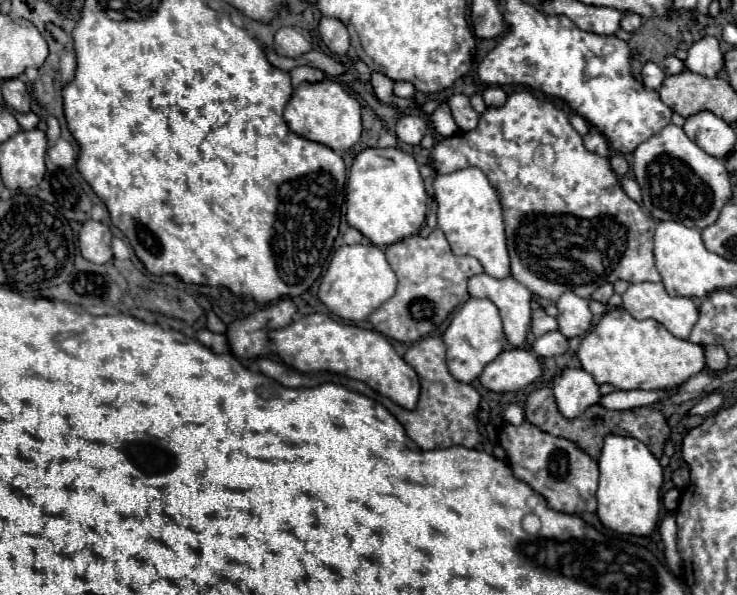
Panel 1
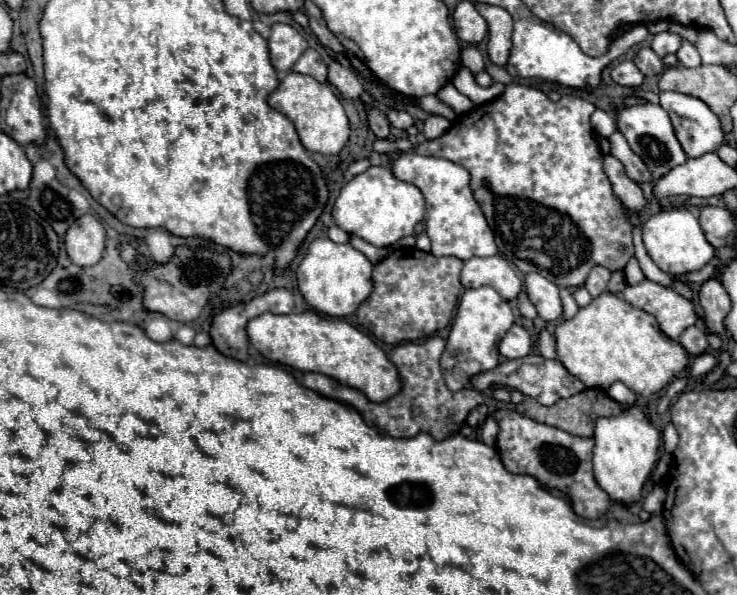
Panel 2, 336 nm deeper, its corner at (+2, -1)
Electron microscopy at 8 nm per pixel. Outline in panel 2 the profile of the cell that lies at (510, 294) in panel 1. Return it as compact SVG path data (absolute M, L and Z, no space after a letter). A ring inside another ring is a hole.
M473 256L467 260L461 270L461 284L465 288L491 286L505 300L515 300L521 292L521 278L503 256Z

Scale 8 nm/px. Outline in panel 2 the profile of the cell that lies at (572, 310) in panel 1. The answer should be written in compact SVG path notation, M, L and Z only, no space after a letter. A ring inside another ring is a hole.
M529 272L525 276L525 290L543 320L557 320L563 314L559 288L551 284L551 280L539 276L537 272Z

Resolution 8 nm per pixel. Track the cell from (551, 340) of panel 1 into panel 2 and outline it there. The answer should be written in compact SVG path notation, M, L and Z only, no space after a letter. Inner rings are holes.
M513 324L499 342L499 354L507 360L523 358L531 352L531 336L523 326Z

